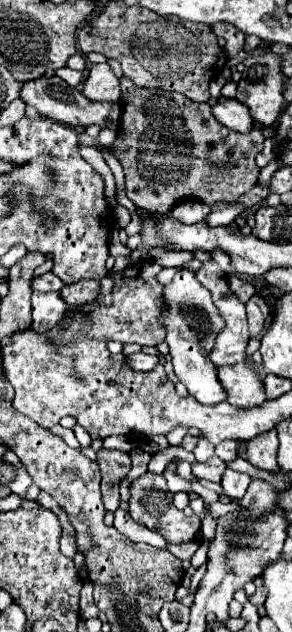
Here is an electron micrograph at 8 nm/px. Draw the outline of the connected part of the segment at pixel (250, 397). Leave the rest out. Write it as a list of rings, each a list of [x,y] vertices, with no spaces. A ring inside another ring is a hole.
[[[253,361],[219,367],[217,375],[219,383],[223,383],[223,389],[227,391],[227,401],[233,407],[249,409],[265,401],[265,389],[253,371]]]

